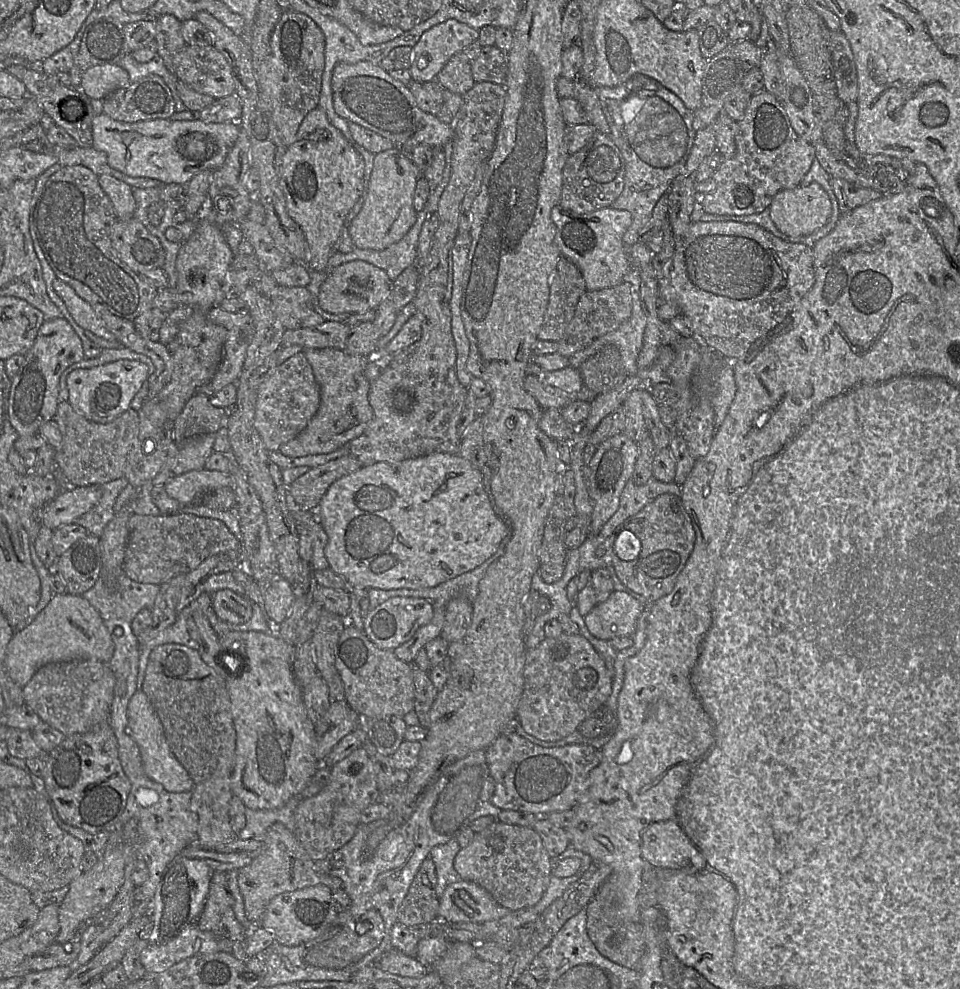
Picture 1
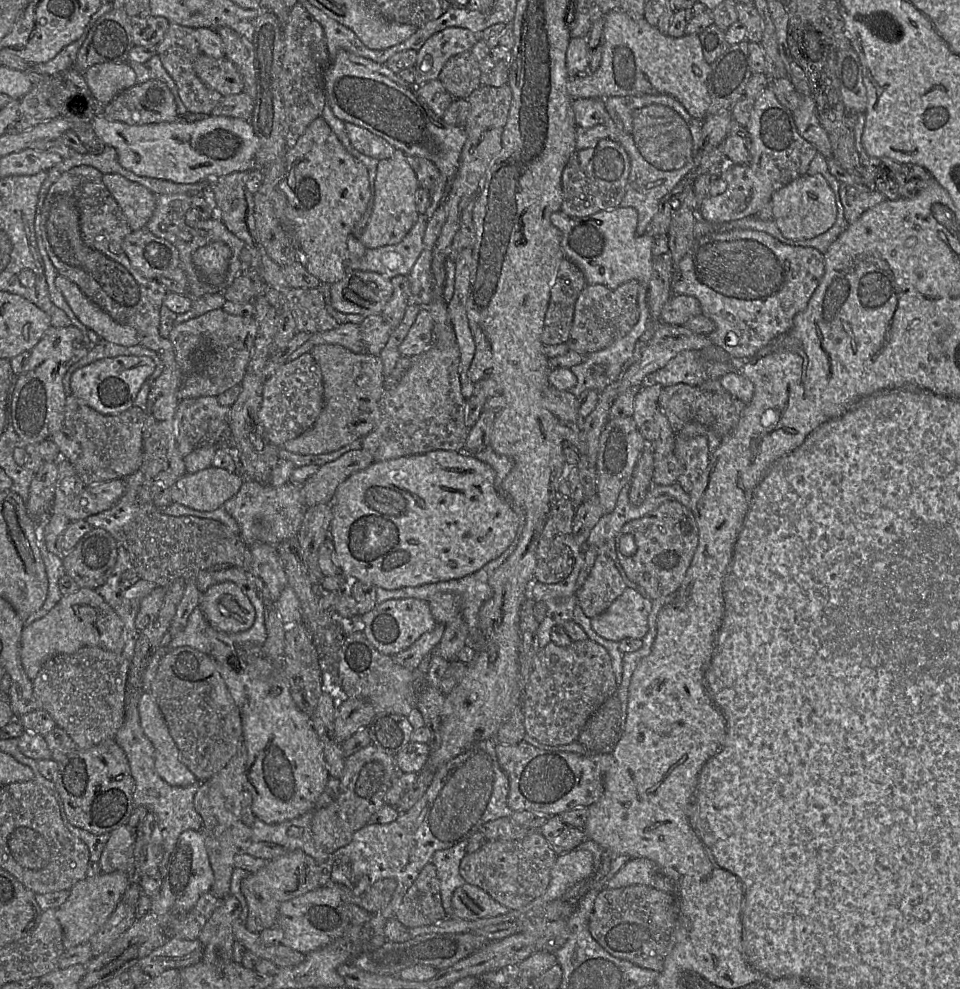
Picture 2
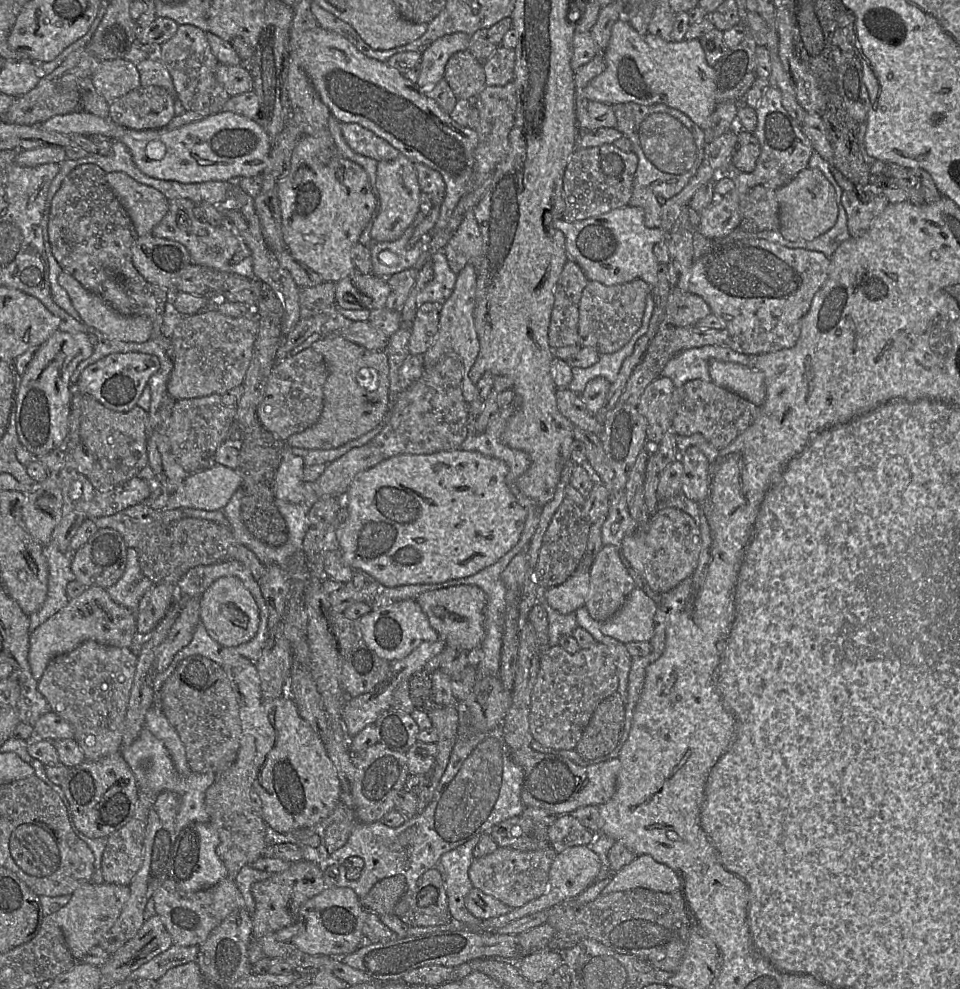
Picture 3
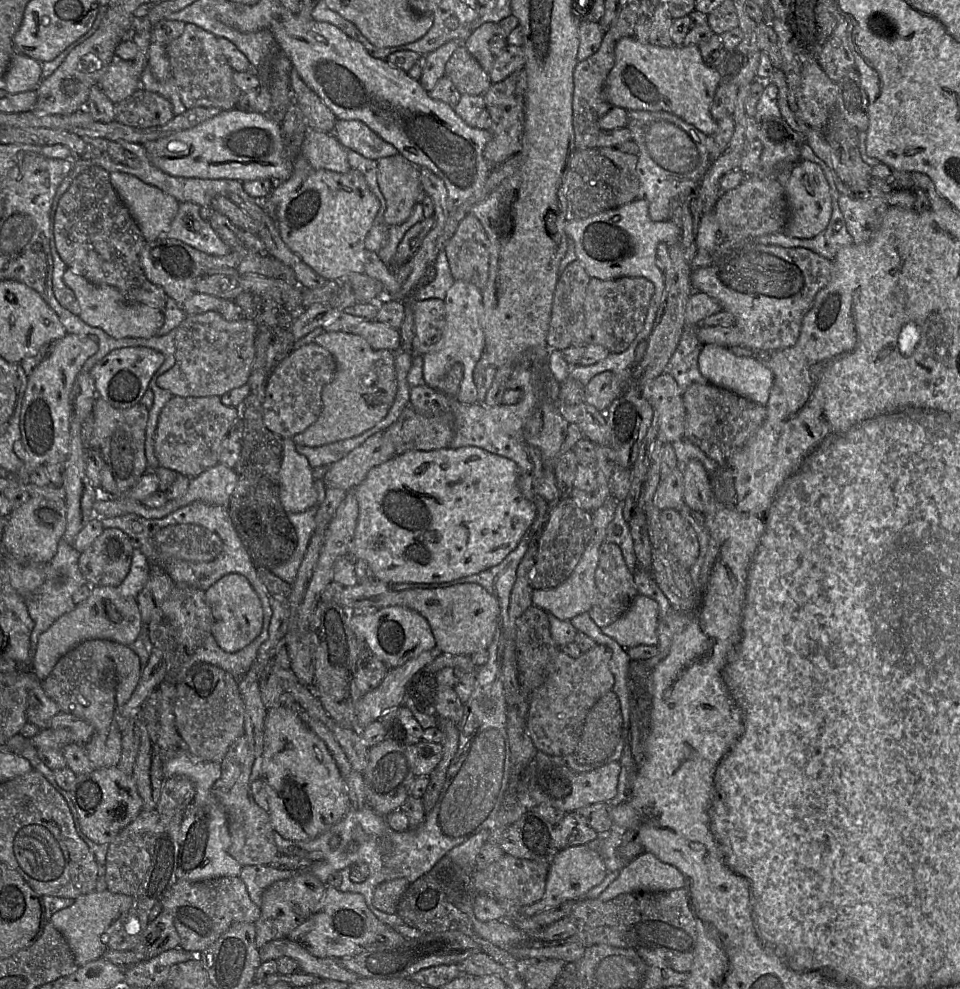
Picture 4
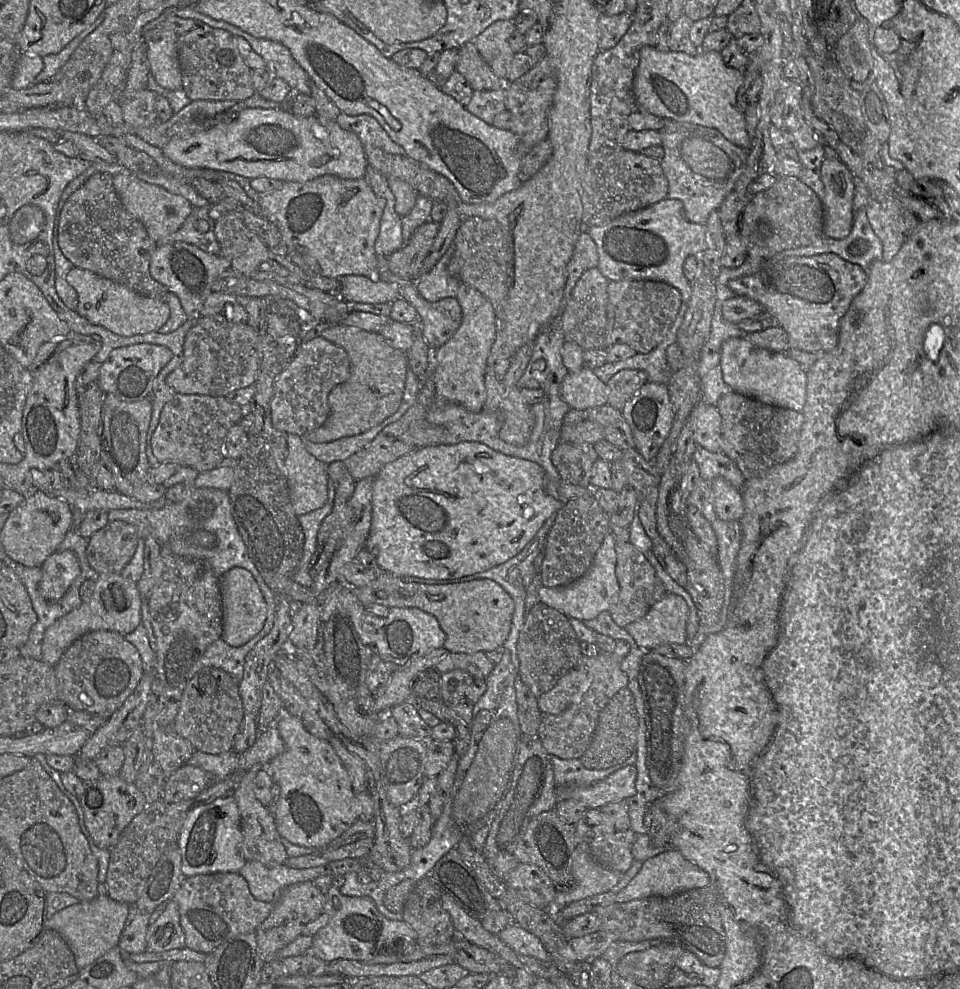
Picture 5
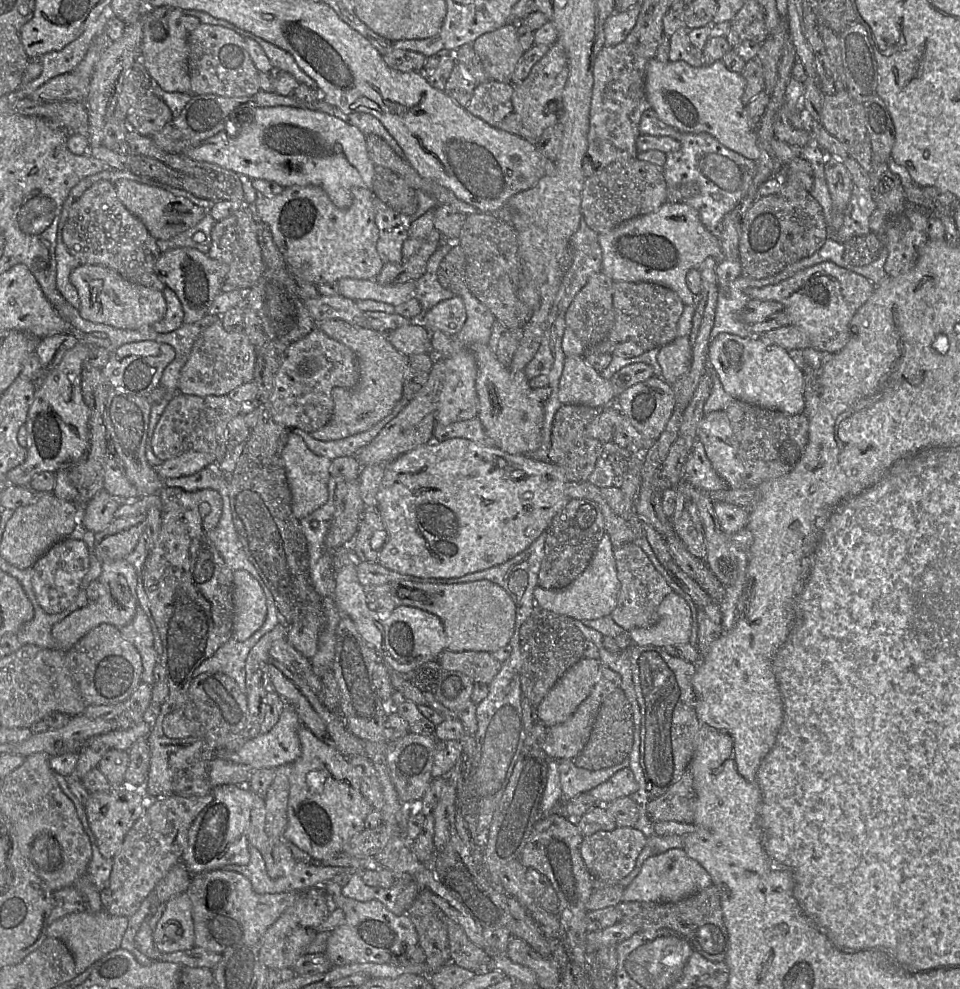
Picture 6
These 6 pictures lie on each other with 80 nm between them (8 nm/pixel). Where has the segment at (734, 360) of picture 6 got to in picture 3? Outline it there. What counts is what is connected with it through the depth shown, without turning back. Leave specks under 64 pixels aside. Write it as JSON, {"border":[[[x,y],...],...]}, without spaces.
{"border":[[[709,362],[711,382],[735,392],[757,407],[766,398],[764,375],[753,367],[733,362]]]}

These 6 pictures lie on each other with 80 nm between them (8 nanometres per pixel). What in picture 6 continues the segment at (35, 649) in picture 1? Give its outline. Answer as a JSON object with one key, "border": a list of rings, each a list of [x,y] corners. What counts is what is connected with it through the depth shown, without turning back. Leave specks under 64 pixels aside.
{"border":[[[126,559],[106,561],[102,563],[102,572],[97,581],[100,585],[97,600],[72,612],[52,627],[51,635],[56,643],[56,649],[67,652],[88,632],[101,624],[121,628],[133,620],[138,607],[136,593],[138,574],[134,567]]]}

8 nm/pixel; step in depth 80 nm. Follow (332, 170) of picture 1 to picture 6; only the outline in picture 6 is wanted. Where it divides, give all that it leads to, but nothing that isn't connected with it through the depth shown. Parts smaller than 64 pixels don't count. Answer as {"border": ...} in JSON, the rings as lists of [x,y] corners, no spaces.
{"border":[[[294,185],[291,187],[285,188],[280,194],[267,197],[262,194],[259,194],[259,197],[252,205],[254,213],[259,221],[266,224],[273,235],[274,242],[276,243],[278,249],[282,253],[289,270],[294,275],[302,278],[307,282],[311,282],[315,285],[323,283],[332,283],[338,282],[342,278],[354,278],[354,279],[376,279],[380,274],[384,262],[382,261],[378,251],[377,251],[377,242],[379,239],[379,229],[375,222],[375,207],[374,200],[375,198],[379,199],[373,192],[372,189],[368,188],[353,188],[352,190],[353,201],[350,207],[348,208],[338,208],[329,198],[328,194],[319,186],[298,186]]]}

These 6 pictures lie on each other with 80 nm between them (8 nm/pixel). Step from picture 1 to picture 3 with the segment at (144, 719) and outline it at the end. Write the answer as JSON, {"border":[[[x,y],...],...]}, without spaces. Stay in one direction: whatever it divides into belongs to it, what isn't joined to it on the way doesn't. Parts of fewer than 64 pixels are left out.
{"border":[[[156,703],[146,713],[145,727],[166,747],[177,772],[182,776],[191,774],[185,746]]]}

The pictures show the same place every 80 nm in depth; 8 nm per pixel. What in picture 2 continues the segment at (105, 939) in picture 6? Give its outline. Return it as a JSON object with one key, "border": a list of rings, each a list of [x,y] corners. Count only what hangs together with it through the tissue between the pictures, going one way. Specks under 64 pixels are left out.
{"border":[[[114,871],[100,873],[78,881],[69,891],[67,900],[56,909],[56,918],[63,930],[63,946],[65,949],[87,943],[114,912],[129,886],[127,873]]]}

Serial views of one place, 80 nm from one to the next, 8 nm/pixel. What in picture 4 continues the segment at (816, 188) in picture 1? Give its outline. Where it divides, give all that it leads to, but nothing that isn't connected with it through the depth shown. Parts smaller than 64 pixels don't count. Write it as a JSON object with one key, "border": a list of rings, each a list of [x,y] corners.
{"border":[[[801,159],[782,167],[773,178],[784,187],[788,202],[788,221],[782,232],[792,238],[809,239],[827,228],[832,214],[832,198],[829,184],[818,164]]]}

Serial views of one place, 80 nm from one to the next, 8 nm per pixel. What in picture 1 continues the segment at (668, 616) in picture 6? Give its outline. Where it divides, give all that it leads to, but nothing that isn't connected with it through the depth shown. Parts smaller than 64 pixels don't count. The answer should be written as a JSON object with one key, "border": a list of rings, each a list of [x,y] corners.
{"border":[[[615,590],[584,619],[588,630],[596,638],[609,641],[614,637],[633,635],[646,607],[631,594]]]}

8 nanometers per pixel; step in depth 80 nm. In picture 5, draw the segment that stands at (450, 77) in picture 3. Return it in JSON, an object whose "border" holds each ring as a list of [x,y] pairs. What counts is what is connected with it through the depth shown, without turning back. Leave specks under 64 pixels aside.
{"border":[[[467,42],[457,49],[455,70],[466,79],[474,91],[496,90],[505,85],[483,60],[472,42]]]}

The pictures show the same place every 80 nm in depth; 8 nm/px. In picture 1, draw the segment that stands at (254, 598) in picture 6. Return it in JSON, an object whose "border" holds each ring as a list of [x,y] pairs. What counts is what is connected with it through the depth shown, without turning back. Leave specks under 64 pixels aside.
{"border":[[[229,589],[213,593],[212,606],[221,620],[232,624],[246,623],[253,615],[252,601]]]}

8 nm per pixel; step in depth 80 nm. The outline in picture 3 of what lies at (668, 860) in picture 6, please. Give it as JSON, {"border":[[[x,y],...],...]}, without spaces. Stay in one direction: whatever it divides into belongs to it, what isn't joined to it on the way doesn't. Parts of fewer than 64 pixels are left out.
{"border":[[[644,854],[636,856],[631,863],[613,874],[601,895],[636,888],[672,893],[680,889],[680,880],[673,869]]]}

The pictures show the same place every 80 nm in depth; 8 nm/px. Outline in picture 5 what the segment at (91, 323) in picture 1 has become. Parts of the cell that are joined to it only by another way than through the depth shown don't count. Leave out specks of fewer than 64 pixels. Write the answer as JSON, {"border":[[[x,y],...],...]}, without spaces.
{"border":[[[73,267],[66,280],[78,294],[76,312],[90,323],[103,326],[115,334],[133,336],[157,332],[169,319],[170,308],[165,300],[141,295],[89,270]]]}

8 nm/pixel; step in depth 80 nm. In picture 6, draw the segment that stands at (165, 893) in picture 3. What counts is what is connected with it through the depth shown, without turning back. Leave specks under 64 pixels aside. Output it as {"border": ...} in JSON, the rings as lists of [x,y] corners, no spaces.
{"border":[[[226,870],[192,875],[185,892],[192,905],[195,946],[220,954],[235,945],[257,946],[266,930],[301,894],[258,894],[246,877],[238,872]]]}

